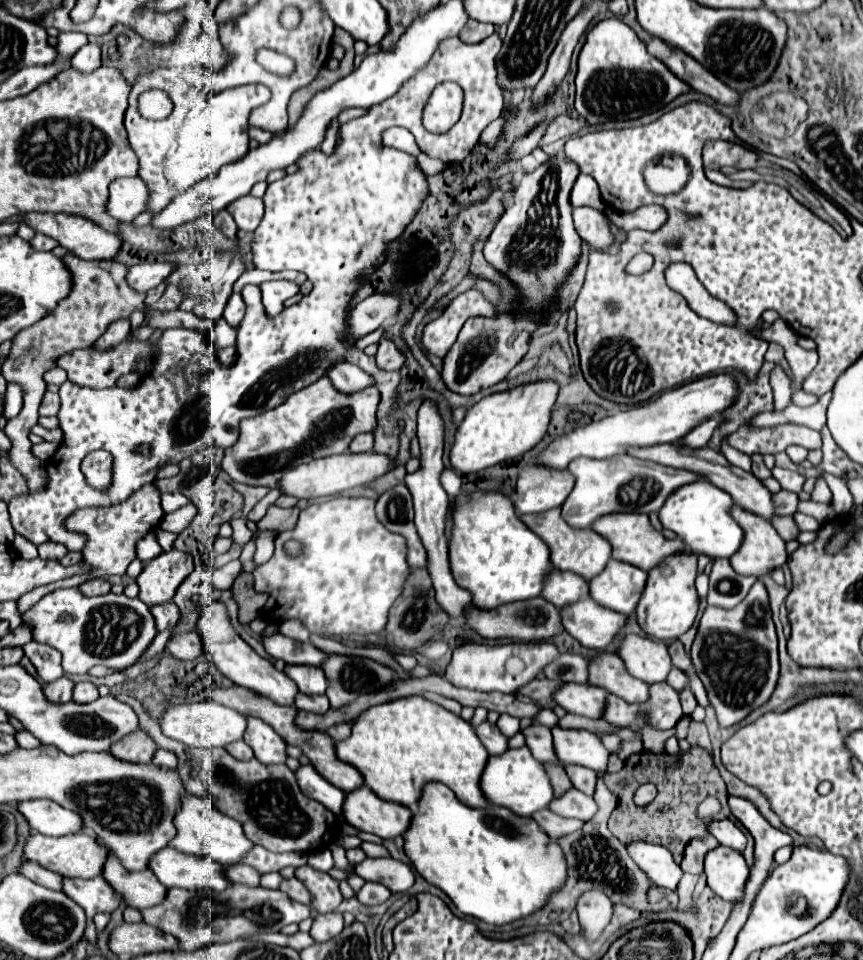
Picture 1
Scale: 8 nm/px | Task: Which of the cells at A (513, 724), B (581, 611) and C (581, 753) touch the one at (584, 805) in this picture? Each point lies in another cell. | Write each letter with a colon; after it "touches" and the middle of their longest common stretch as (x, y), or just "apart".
A: apart
B: apart
C: apart

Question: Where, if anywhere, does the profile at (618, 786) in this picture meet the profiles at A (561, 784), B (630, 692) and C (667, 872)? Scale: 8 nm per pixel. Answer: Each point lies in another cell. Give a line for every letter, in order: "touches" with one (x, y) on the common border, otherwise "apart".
A: apart
B: apart
C: touches (658, 844)

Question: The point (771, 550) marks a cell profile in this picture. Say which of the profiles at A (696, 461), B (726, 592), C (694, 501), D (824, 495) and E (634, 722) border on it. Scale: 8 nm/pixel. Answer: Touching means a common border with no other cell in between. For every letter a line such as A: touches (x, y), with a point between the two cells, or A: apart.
A: touches (752, 513)
B: touches (739, 573)
C: touches (741, 529)
D: apart
E: apart

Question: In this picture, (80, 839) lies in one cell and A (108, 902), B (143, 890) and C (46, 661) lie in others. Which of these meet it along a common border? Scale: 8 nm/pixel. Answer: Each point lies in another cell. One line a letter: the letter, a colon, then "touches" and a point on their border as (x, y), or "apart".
A: touches (82, 877)
B: touches (104, 863)
C: apart

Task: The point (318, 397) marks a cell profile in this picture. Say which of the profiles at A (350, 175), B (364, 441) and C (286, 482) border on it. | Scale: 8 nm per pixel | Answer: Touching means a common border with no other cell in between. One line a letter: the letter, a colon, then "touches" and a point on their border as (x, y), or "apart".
A: touches (270, 409)
B: touches (356, 435)
C: touches (307, 462)

